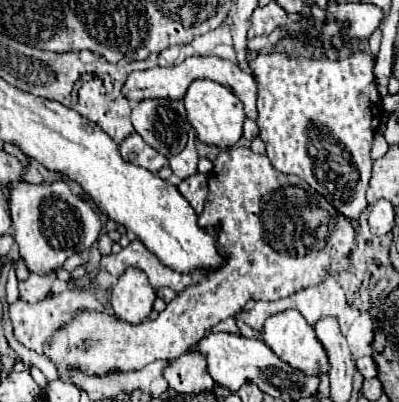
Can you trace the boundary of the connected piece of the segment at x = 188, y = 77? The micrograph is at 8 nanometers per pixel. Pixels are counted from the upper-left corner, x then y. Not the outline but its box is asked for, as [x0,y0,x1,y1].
[123,56,257,120]

